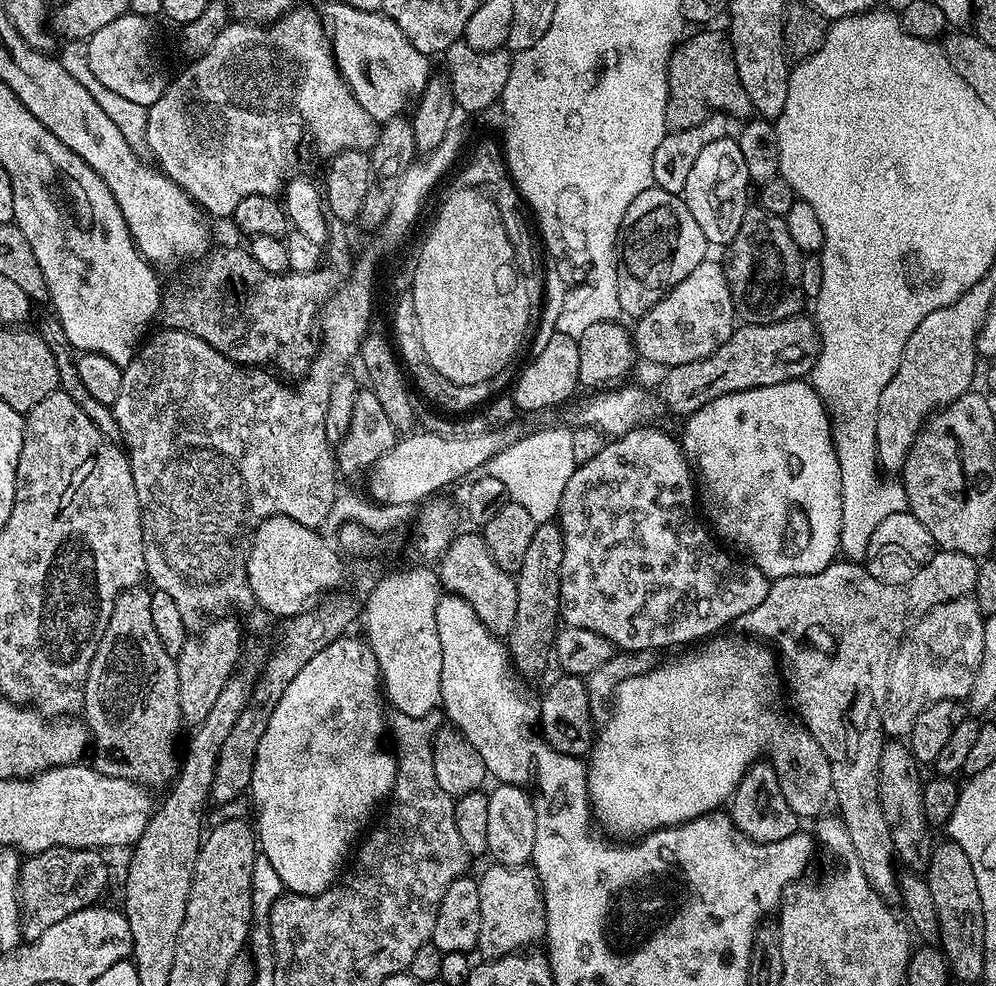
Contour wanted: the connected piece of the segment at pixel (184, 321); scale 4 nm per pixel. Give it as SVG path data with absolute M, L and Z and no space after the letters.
M332 218L327 221L327 226L326 251L323 253L322 263L320 267L305 270L306 272L289 270L277 274L262 270L262 266L258 266L258 262L254 262L254 258L243 247L217 247L217 252L213 251L207 257L208 269L193 282L189 292L176 292L173 296L163 297L163 323L167 327L181 328L184 332L202 338L202 342L214 346L214 350L237 365L268 366L271 360L277 360L282 371L303 373L309 361L317 355L318 321L324 303L342 287L347 276L352 273L354 263L354 255L348 249L348 236L344 233L345 221Z

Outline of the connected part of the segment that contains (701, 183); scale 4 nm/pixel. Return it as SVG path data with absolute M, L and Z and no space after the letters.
M731 135L718 142L710 142L710 146L706 146L702 154L698 154L694 166L690 166L682 195L690 214L694 214L694 222L698 222L702 234L706 234L709 245L727 246L734 234L738 234L742 218L750 207L748 188L750 189L750 181L746 162L742 158L742 150L738 150Z

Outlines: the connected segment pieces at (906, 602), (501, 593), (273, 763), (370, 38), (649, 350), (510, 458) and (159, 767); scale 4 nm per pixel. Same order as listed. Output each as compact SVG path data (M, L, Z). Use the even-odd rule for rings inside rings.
M940 550L933 556L930 563L917 567L915 571L913 571L916 573L914 573L905 584L883 584L878 577L871 576L871 574L864 569L865 565L863 563L833 562L830 566L826 566L826 570L818 570L818 574L783 576L777 580L772 580L768 585L766 598L762 598L762 602L758 606L754 606L754 610L750 610L750 614L746 614L738 621L738 628L744 631L741 633L747 634L752 638L759 638L761 641L769 640L769 642L764 641L769 645L776 644L777 649L775 648L775 651L778 653L778 656L778 651L780 651L780 656L784 659L782 676L786 681L786 700L788 696L789 702L792 703L793 710L796 711L796 713L794 713L795 719L804 725L804 729L814 738L814 742L818 742L818 746L822 746L822 754L826 754L826 758L830 762L834 804L840 807L840 809L838 809L838 815L840 819L844 821L846 830L850 830L850 842L854 846L854 854L862 866L862 874L866 874L866 882L870 882L870 886L874 886L874 890L878 890L878 894L889 902L899 901L901 897L898 871L896 872L898 859L894 842L891 840L890 826L887 825L886 817L883 814L879 794L879 760L882 758L883 748L886 743L886 733L882 726L882 714L884 713L884 704L888 701L888 671L892 665L892 657L895 656L896 649L900 647L900 641L911 632L913 626L918 623L925 614L937 608L939 604L945 604L951 600L963 600L971 597L973 593L975 593L976 565L977 561L966 554Z
M479 531L463 532L454 536L449 548L438 560L438 575L443 591L470 602L470 606L474 606L474 614L482 618L485 626L496 636L506 638L514 626L514 610L518 610L516 577L494 562Z
M352 634L330 642L326 650L318 650L298 670L294 682L286 686L286 694L278 701L266 734L258 742L250 797L256 803L254 824L258 829L259 851L270 858L287 891L317 896L337 883L338 873L345 867L344 855L353 851L358 837L369 827L372 808L383 805L391 797L396 781L396 757L386 743L384 706L386 696L372 647L363 639L355 640Z
M346 2L340 4L328 4L322 8L323 15L330 25L330 39L332 42L332 54L336 58L336 67L340 75L344 77L344 83L348 85L354 98L377 122L383 122L401 115L408 104L408 96L419 98L426 82L433 76L434 68L431 68L429 57L423 56L414 45L402 34L402 30L389 16L381 12L367 12L361 8L350 6Z
M706 258L678 286L674 286L631 329L632 344L637 357L652 364L664 364L665 369L682 363L706 359L726 342L738 325L736 307L726 282L724 265L719 259Z
M552 426L530 435L527 433L488 460L485 473L501 479L509 501L522 506L536 523L551 523L559 513L562 492L577 465L572 438L568 426Z
M128 588L114 602L110 622L102 634L94 662L90 662L90 674L84 687L82 719L88 725L94 752L96 748L94 767L97 772L114 778L135 780L138 784L157 790L163 784L171 785L178 775L176 739L180 736L180 728L182 729L182 717L178 702L176 657L166 654L166 646L162 646L158 630L154 630L150 615L152 592L145 588Z

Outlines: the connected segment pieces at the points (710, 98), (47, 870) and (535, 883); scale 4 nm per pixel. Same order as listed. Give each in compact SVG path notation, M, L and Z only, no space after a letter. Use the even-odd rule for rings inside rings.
M696 30L692 37L681 39L668 63L666 122L673 132L690 130L713 114L735 118L752 112L750 98L742 90L742 78L738 78L732 41L723 31L708 31L712 30Z
M51 848L45 852L29 855L20 868L20 930L24 940L33 940L54 922L62 922L70 914L80 908L91 908L104 892L108 884L108 864L103 860L101 853L95 848Z
M493 863L484 873L479 873L478 902L482 906L482 930L478 930L476 948L481 957L496 960L500 956L519 953L527 944L545 939L546 906L544 894L540 891L540 880L535 868L521 866L511 868L505 864Z

